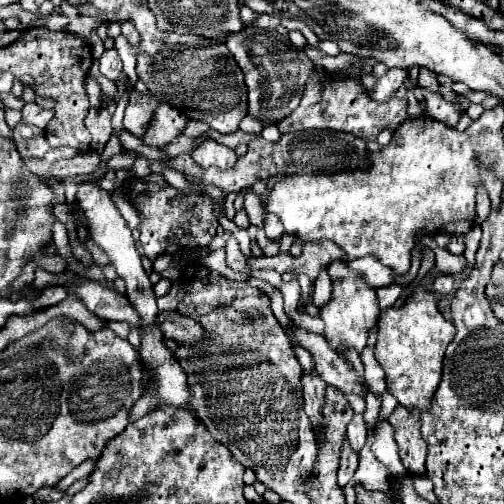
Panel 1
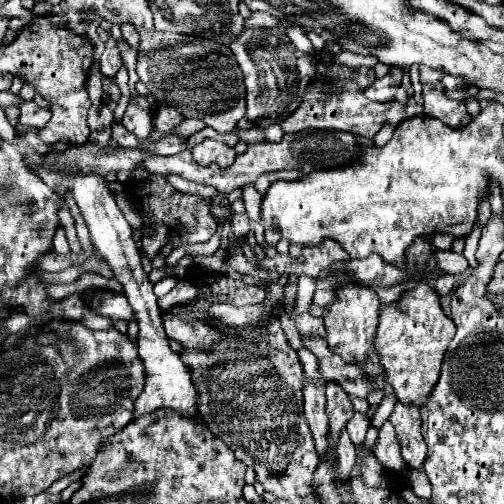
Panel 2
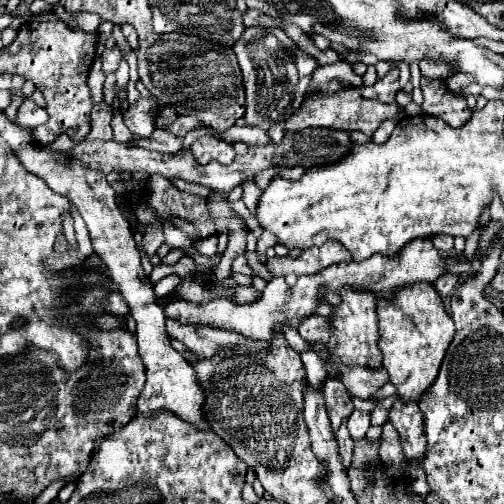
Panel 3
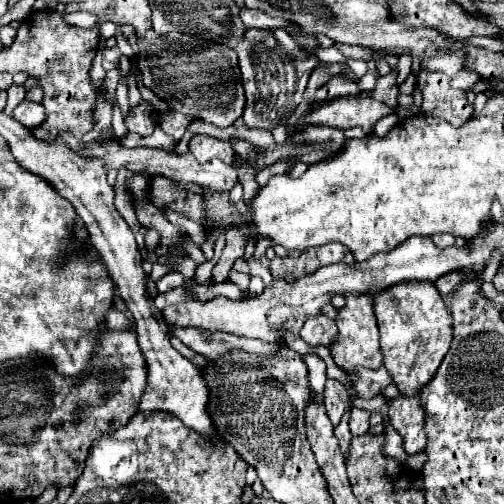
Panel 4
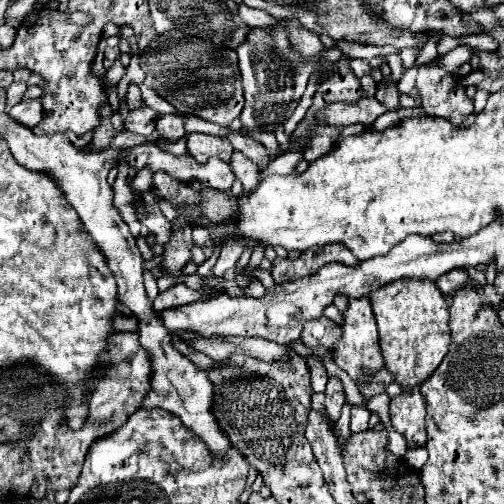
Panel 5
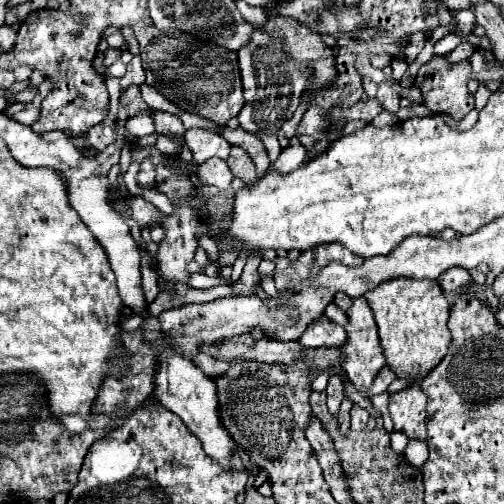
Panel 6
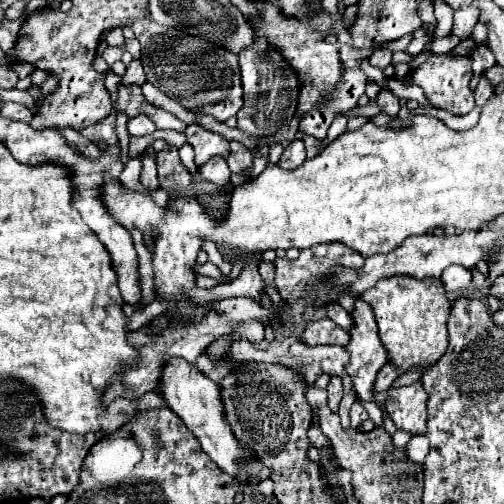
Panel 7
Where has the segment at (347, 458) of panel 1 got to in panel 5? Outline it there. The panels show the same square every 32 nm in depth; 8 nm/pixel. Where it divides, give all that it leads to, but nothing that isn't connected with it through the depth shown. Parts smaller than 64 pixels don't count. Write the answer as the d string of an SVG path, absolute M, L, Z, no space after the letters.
M346 404L346 406L344 406L342 416L340 416L340 420L336 422L334 434L338 436L338 440L340 440L340 442L344 442L344 440L350 436L350 404Z

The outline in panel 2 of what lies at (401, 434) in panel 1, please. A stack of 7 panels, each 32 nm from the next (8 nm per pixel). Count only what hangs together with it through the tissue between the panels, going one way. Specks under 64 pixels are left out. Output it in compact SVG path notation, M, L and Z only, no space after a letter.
M398 402L394 406L390 422L396 430L396 438L406 466L420 470L426 458L426 442L420 432L420 408L404 406Z

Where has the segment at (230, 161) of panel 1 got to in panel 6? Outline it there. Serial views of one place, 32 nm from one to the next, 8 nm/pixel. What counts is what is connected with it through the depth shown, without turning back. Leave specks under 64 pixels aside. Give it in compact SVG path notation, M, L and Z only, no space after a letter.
M198 128L186 130L184 140L186 140L186 146L192 150L196 164L204 164L212 156L226 160L232 150L228 140L224 140L220 134L208 132L208 130L198 130Z

